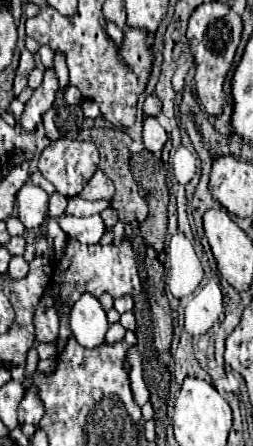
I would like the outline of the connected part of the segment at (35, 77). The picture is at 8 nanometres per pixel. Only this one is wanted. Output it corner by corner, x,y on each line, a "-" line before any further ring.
39,55
35,57
35,69
29,73
29,87
31,89
37,89
41,83
43,83
43,73
45,73
45,67
41,65
41,61
39,61

